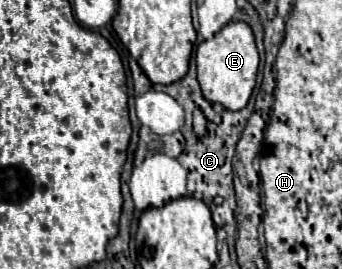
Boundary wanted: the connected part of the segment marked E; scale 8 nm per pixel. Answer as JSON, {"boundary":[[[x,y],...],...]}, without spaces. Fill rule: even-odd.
{"boundary":[[[235,21],[225,25],[213,39],[203,41],[197,47],[197,79],[203,91],[203,97],[209,103],[219,103],[229,111],[239,111],[247,105],[253,87],[257,83],[257,67],[259,53],[255,47],[255,39],[251,27],[243,21]]]}

